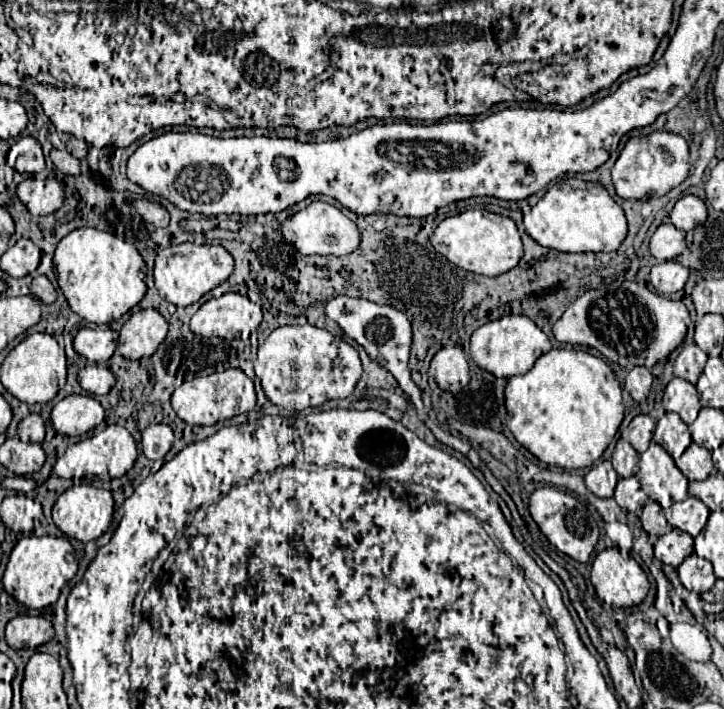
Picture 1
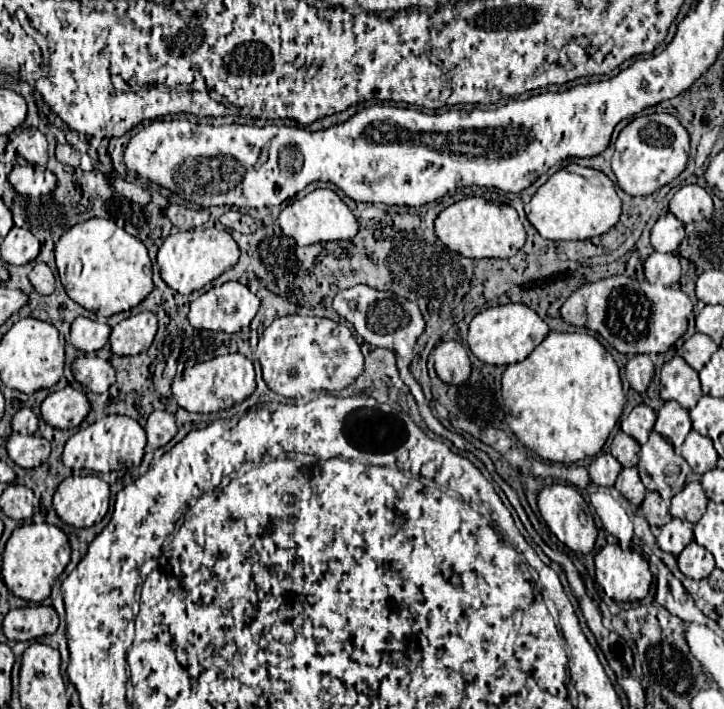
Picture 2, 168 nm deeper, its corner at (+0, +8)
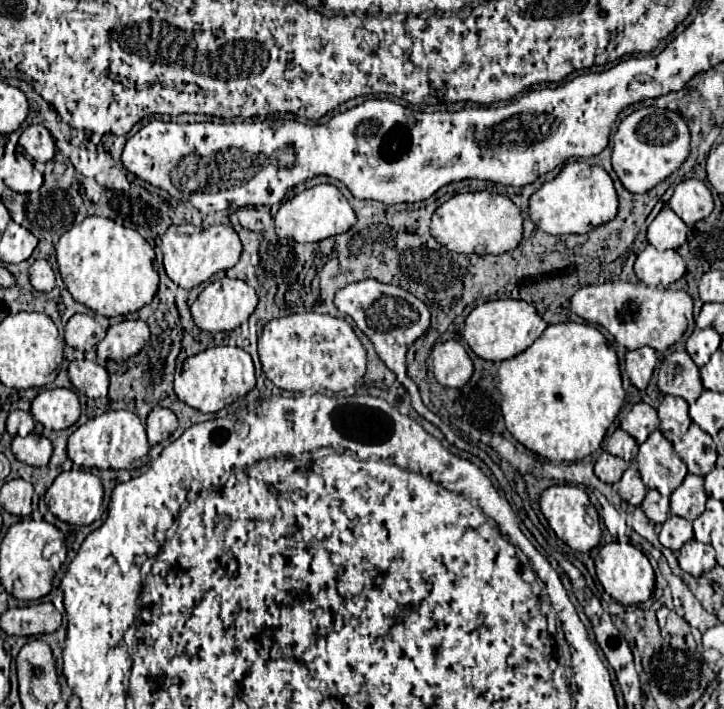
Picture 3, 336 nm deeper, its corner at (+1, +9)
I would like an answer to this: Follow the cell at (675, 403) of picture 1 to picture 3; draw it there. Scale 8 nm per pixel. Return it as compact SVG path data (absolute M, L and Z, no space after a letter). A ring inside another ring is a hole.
M675 350L661 362L659 390L663 394L681 396L689 404L693 404L705 390L701 384L699 368L685 350Z

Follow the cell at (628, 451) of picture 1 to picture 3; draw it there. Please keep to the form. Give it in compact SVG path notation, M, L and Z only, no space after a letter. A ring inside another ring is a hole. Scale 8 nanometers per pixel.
M617 428L617 430L611 434L611 438L607 440L605 450L607 450L609 454L613 454L613 456L619 456L619 458L631 462L631 460L635 460L635 456L637 456L639 444L637 444L635 438L631 438L627 432L623 432L621 428Z

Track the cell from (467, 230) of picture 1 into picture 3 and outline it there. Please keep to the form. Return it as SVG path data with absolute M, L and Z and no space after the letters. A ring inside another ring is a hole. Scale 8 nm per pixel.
M467 192L455 194L441 204L431 220L433 238L459 254L503 254L519 246L523 238L523 218L519 208L501 194L491 192Z

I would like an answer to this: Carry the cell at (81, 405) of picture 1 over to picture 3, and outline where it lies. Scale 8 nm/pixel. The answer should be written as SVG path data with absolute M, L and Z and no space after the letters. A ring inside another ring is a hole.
M67 388L39 392L31 402L31 414L49 430L63 430L77 422L81 408L77 394Z

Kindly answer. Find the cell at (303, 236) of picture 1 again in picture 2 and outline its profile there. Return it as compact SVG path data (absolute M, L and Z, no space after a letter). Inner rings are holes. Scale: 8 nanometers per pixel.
M316 189L302 199L286 205L278 217L284 235L292 237L298 245L314 245L322 241L342 241L352 239L358 233L358 221L354 213L342 203L342 199L332 189Z

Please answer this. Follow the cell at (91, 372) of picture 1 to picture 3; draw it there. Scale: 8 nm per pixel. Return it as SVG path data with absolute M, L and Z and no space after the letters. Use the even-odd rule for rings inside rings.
M73 360L69 364L71 384L87 398L105 398L109 388L109 374L103 366L89 360Z

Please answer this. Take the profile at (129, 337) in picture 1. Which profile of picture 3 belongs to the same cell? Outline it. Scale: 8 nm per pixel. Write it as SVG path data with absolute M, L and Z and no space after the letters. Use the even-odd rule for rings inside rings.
M123 320L107 330L107 336L97 344L99 362L127 360L149 342L149 326L143 320Z

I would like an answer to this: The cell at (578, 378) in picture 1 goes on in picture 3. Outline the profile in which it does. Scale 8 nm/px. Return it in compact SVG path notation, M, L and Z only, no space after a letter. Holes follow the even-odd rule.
M577 322L547 326L525 352L503 360L499 366L499 392L507 430L525 448L551 462L573 462L593 454L601 446L607 428L617 418L625 400L615 350L599 328Z

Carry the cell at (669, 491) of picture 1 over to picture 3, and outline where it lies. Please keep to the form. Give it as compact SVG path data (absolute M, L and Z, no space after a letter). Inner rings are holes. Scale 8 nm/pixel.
M659 430L651 432L649 438L639 446L637 466L643 484L659 490L661 496L671 496L671 492L687 476L685 462L675 454L673 444L665 440Z

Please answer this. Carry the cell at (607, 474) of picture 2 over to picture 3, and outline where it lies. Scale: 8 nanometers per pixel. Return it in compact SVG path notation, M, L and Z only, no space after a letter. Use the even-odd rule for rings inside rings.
M601 452L597 464L595 464L595 474L601 482L607 482L607 484L615 484L621 480L623 472L627 470L627 462L623 458L617 458L609 452Z

